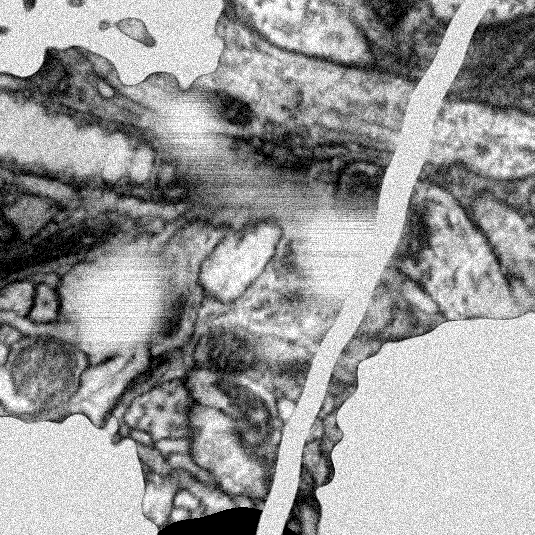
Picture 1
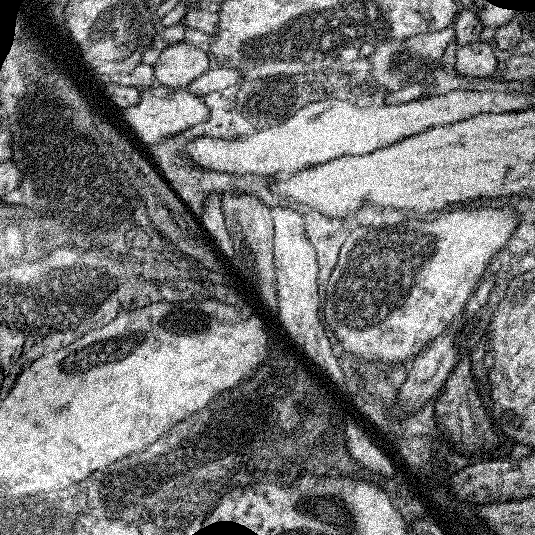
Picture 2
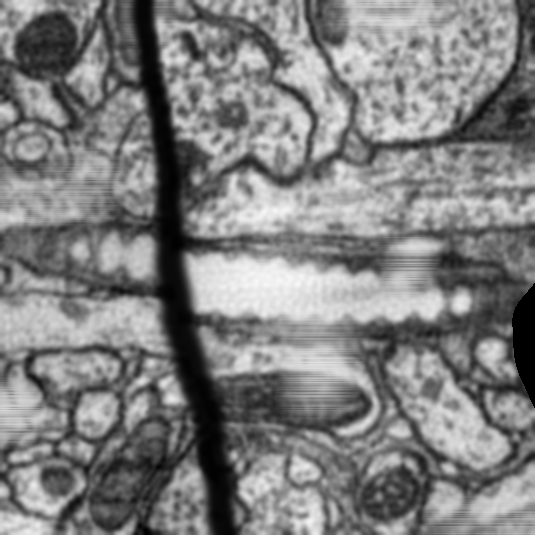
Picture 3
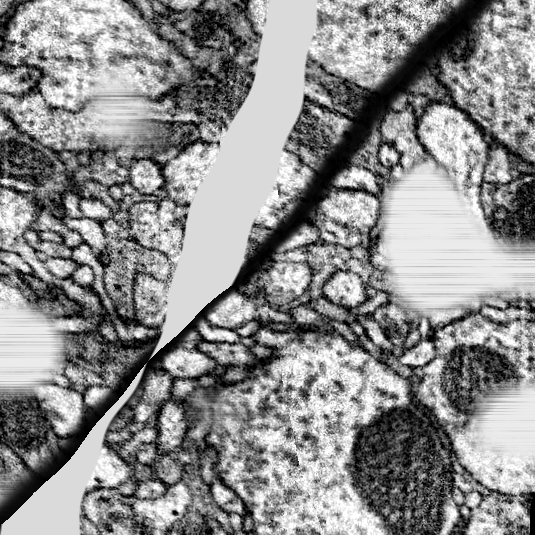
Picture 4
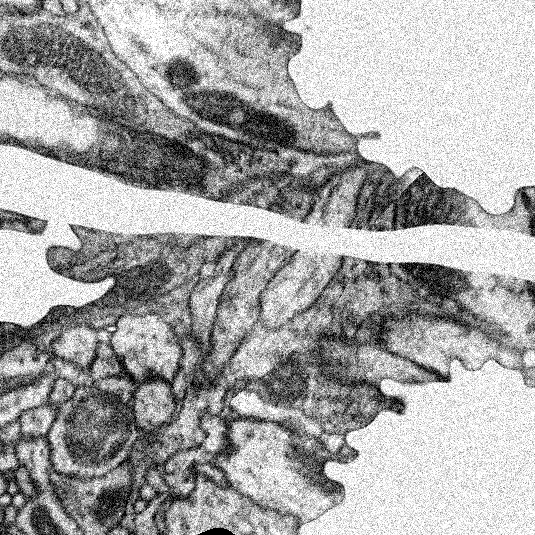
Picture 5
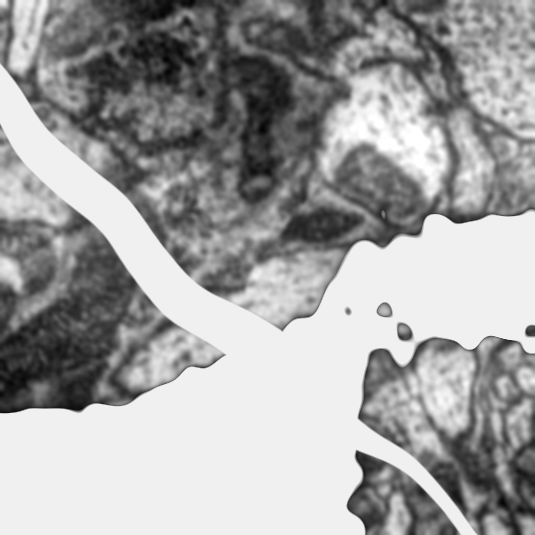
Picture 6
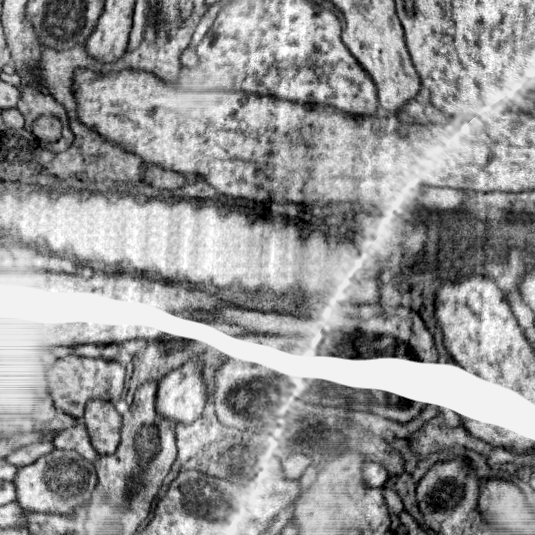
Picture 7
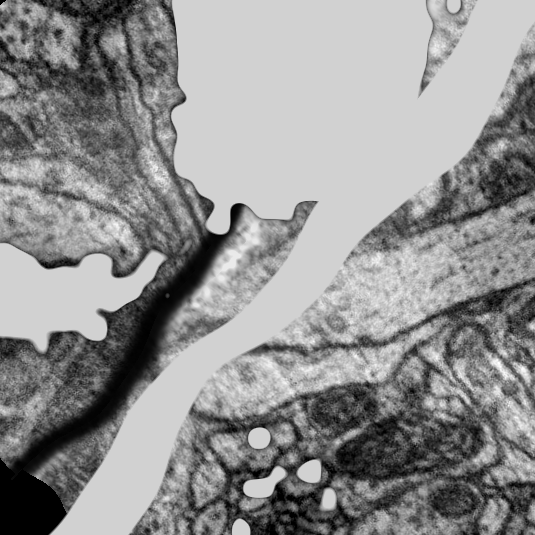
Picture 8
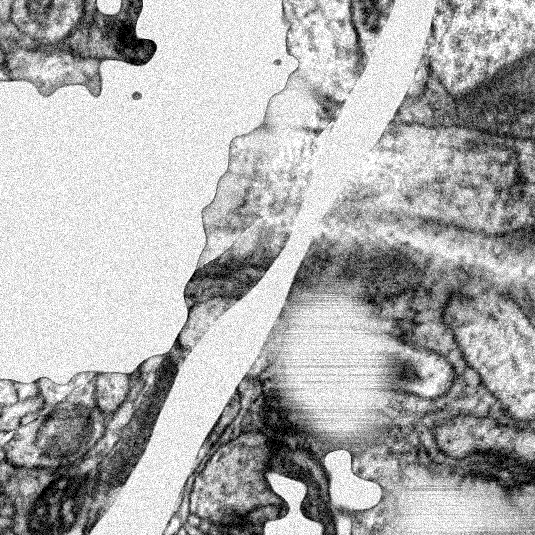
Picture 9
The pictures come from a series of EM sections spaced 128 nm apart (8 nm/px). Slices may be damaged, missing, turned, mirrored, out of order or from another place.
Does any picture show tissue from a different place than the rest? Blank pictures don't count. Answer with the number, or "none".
4

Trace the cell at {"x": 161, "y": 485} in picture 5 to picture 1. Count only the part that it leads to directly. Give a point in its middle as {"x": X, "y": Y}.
{"x": 150, "y": 456}

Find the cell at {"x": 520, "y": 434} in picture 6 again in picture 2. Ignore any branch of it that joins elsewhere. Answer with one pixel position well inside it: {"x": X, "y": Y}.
{"x": 267, "y": 34}

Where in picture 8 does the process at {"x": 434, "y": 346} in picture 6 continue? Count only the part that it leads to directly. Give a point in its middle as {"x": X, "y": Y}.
{"x": 502, "y": 395}

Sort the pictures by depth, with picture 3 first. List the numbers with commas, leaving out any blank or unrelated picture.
3, 7, 9, 1, 5, 2, 8, 6

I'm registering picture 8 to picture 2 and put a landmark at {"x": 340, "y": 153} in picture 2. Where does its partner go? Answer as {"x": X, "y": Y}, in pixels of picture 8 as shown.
{"x": 387, "y": 323}

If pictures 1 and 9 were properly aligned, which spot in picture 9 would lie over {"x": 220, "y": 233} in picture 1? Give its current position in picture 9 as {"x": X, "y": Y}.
{"x": 217, "y": 281}

